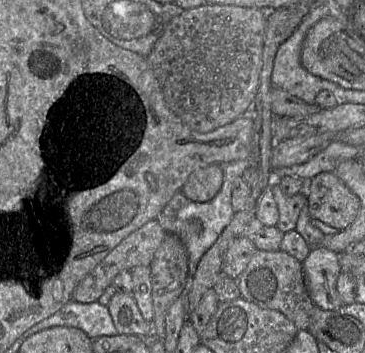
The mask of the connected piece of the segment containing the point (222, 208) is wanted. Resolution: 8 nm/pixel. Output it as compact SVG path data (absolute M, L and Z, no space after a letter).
M252 158L218 165L221 165L223 169L224 178L220 191L213 199L204 203L193 202L184 196L182 192L177 192L156 218L166 232L177 235L186 247L189 256L189 270L185 288L181 294L187 294L187 296L191 290L199 261L216 242L235 214L231 203L234 180L237 177L242 177L246 169L252 166L256 167Z

